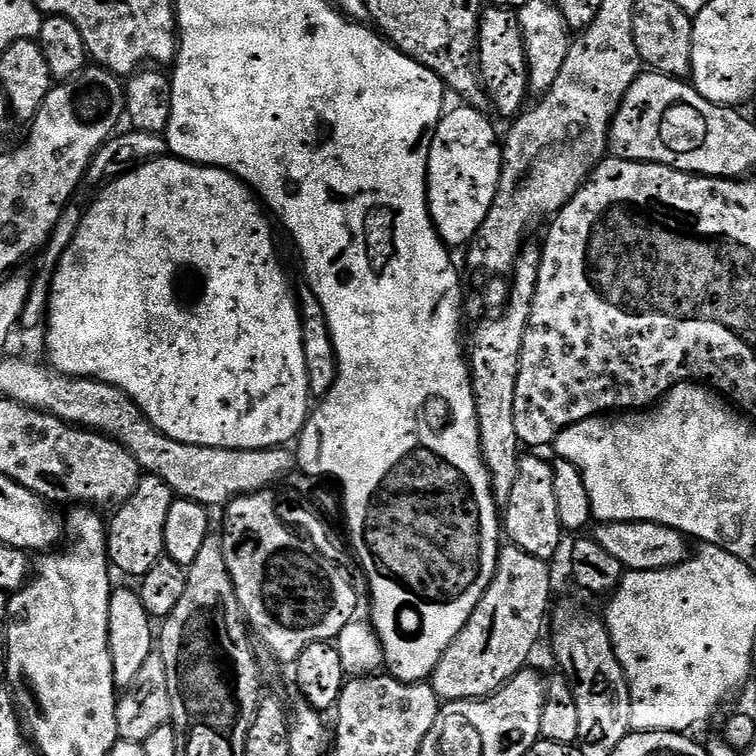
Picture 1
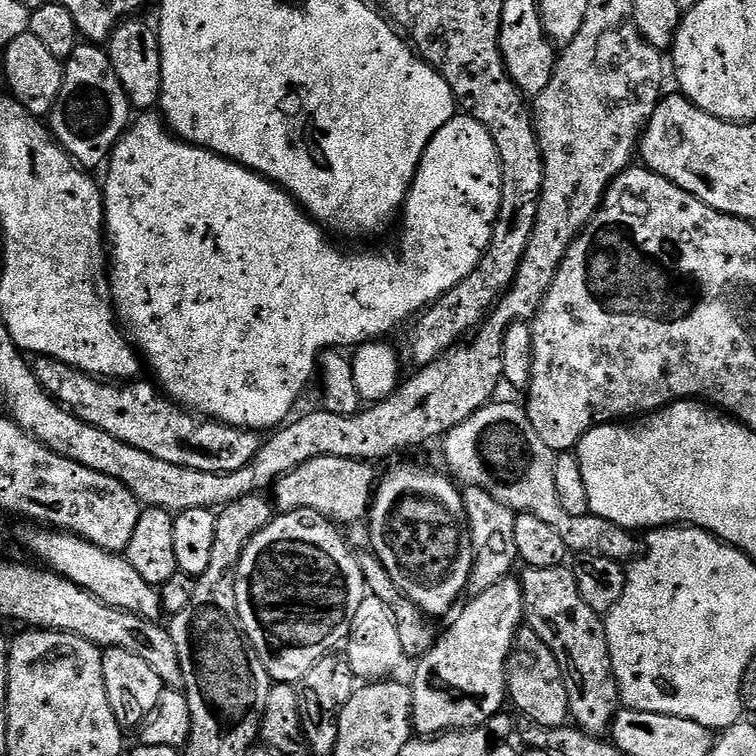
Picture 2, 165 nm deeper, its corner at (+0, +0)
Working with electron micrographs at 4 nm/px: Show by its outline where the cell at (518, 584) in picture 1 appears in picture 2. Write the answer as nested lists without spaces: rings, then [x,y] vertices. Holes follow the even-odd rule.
[[[505,578],[494,582],[490,590],[477,592],[473,600],[455,613],[456,621],[448,632],[441,631],[436,642],[424,656],[415,661],[416,673],[410,679],[412,689],[412,726],[420,738],[442,736],[446,732],[463,732],[484,728],[505,711],[508,695],[508,659],[522,625],[526,620],[524,591],[519,579]]]

